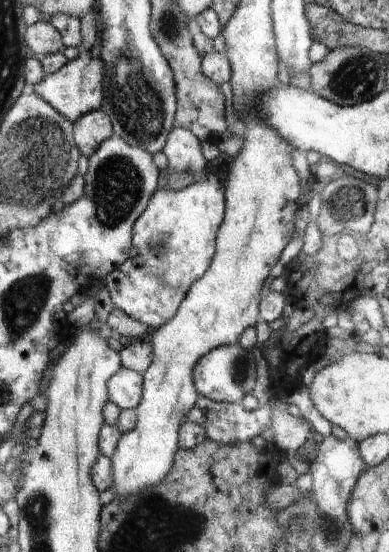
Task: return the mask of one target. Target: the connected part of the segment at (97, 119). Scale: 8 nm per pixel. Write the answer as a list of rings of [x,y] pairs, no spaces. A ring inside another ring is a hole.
[[[94,109],[73,122],[74,140],[81,154],[89,157],[114,134],[111,118],[102,109]]]

